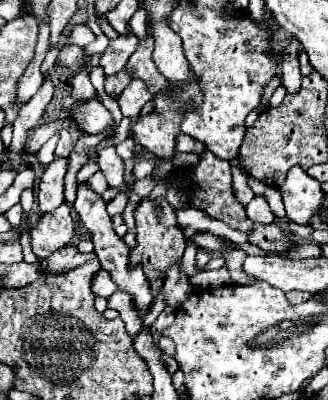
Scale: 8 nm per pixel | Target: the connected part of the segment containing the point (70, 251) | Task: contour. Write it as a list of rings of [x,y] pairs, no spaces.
[[[66,245],[58,251],[54,251],[52,255],[48,255],[46,259],[40,261],[42,271],[50,271],[50,273],[66,273],[90,259],[96,259],[94,253],[80,253],[78,247],[74,245]]]

